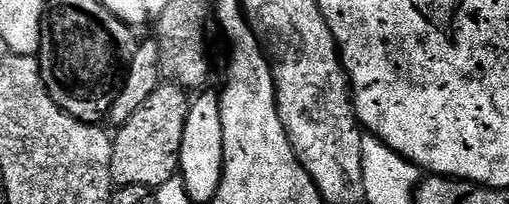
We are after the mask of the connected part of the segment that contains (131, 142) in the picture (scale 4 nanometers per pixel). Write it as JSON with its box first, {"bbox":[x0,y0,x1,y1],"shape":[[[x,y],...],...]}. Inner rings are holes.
{"bbox":[111,82,191,187],"shape":[[[162,82],[160,87],[143,101],[143,105],[126,123],[120,124],[112,136],[111,177],[117,187],[139,185],[140,187],[162,187],[178,174],[181,166],[183,129],[191,102],[186,88],[176,82]]]}

